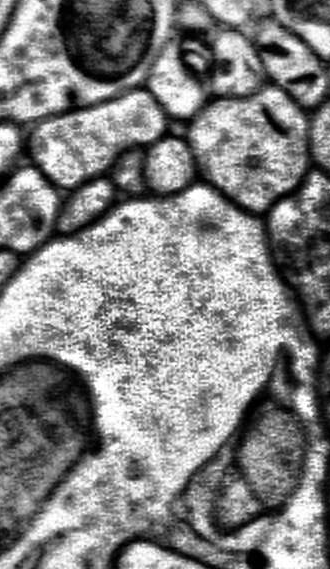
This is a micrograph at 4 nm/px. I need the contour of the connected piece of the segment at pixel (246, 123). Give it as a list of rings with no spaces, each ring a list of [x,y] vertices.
[[[265,87],[253,97],[215,99],[212,102],[191,125],[189,144],[195,153],[198,172],[207,176],[204,177],[206,184],[240,209],[256,215],[270,214],[278,201],[285,200],[302,185],[312,168],[311,123],[308,114],[284,89],[274,87]]]

